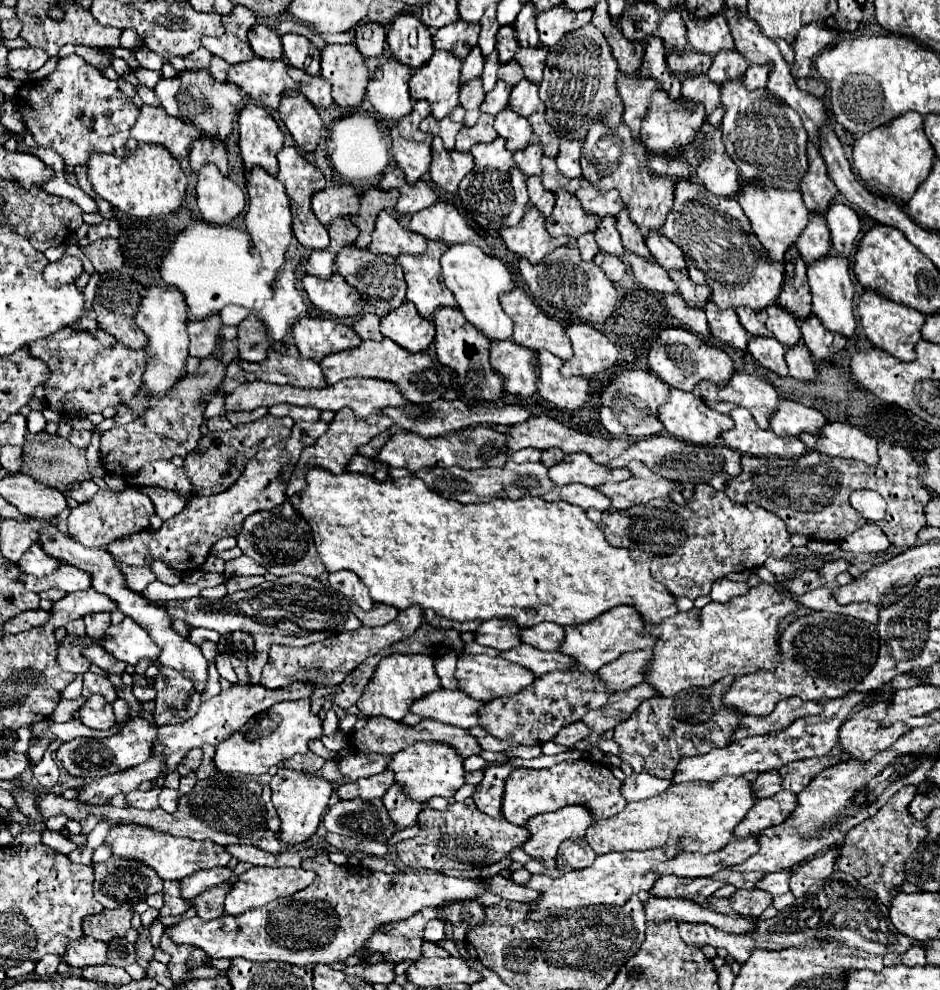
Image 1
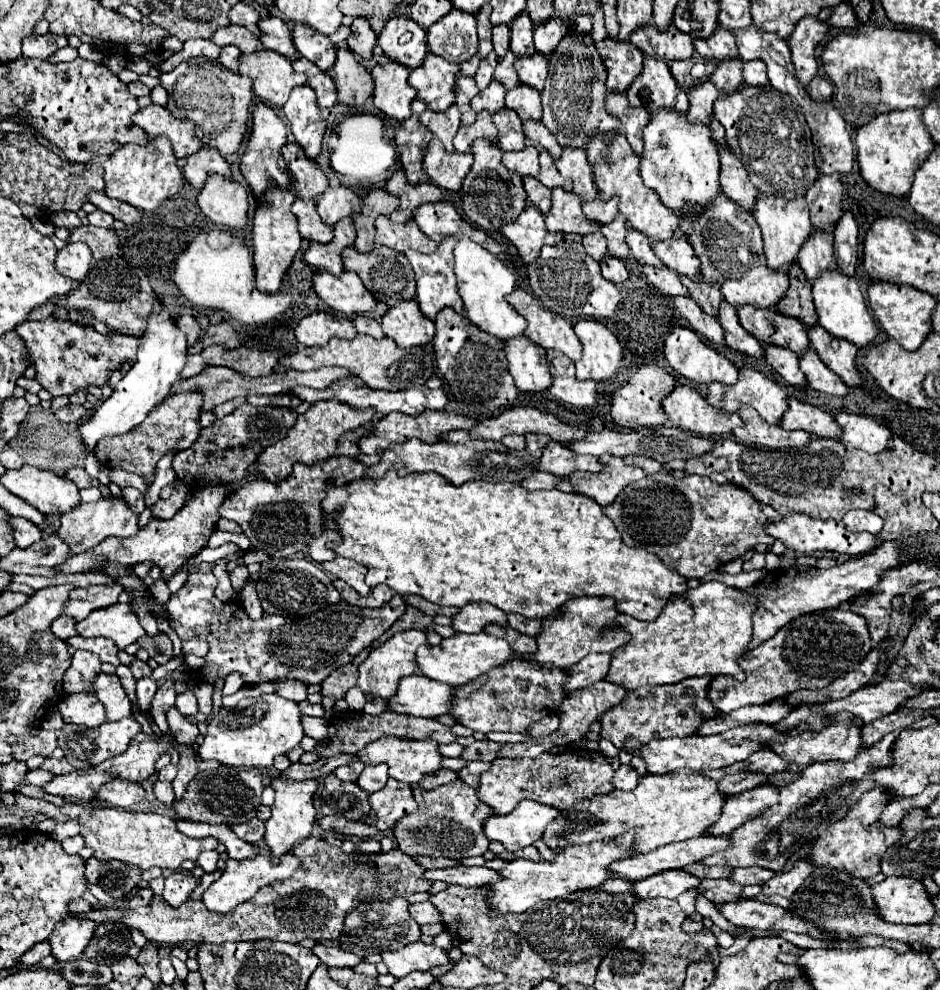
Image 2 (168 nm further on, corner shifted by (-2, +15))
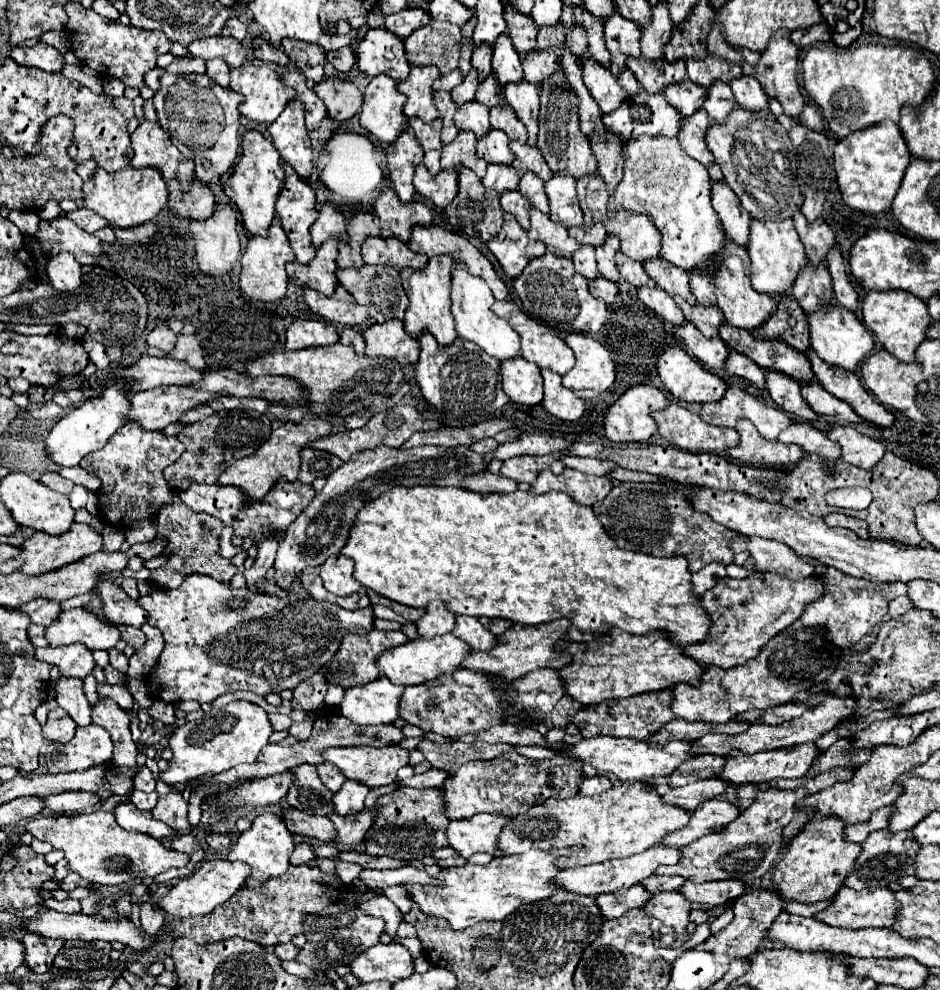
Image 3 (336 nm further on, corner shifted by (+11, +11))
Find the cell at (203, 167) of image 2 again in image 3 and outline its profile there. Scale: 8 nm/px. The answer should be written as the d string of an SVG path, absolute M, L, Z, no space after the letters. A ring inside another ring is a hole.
M193 177L189 181L189 189L181 191L181 181L171 179L167 181L169 187L169 209L181 217L189 219L205 219L213 213L215 197L207 183Z

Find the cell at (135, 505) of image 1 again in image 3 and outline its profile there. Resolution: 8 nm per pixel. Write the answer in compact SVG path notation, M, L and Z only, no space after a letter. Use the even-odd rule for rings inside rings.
M73 523L71 529L61 533L61 535L49 535L49 533L43 533L43 531L35 531L23 543L23 553L21 553L19 559L23 559L25 563L23 563L21 571L27 573L27 575L41 575L41 573L59 569L67 563L79 561L85 555L97 553L97 551L101 551L101 547L103 547L103 535L97 533L91 525L85 525L85 523Z

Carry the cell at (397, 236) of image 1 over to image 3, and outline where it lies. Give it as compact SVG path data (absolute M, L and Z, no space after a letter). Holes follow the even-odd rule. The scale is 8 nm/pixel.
M375 235L375 237L367 237L363 243L363 261L365 263L385 263L393 267L421 269L425 267L427 257L411 251L409 245L403 243L401 239L395 239L395 237L383 239Z

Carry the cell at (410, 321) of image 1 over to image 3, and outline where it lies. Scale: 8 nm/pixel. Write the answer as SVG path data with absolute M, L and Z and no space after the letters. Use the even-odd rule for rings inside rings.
M401 319L375 323L363 331L363 337L367 341L365 355L369 357L385 355L401 365L411 365L419 359L419 341L405 333Z

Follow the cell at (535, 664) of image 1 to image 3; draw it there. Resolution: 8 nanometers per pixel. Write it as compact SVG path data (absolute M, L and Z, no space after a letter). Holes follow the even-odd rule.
M457 615L457 629L453 629L453 635L467 641L475 651L489 651L499 645L497 637L489 629L485 629L477 617Z

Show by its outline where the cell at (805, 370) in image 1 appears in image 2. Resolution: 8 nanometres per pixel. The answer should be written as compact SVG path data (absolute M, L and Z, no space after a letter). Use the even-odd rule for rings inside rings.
M808 349L800 357L800 369L806 375L806 381L814 391L836 395L836 397L848 395L848 387L844 385L844 381L836 373L832 373L812 349Z

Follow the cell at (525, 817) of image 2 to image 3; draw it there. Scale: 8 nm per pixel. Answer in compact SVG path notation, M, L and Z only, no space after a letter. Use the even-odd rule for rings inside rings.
M481 813L477 817L465 821L451 821L447 829L449 845L459 851L461 857L469 859L475 853L491 853L499 849L499 837L507 823L515 821L513 815L487 815Z

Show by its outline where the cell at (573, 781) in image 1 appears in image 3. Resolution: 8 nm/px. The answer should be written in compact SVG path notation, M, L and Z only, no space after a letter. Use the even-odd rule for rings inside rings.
M509 751L491 761L471 761L461 765L445 783L445 801L449 819L467 819L477 813L527 813L533 805L543 803L551 797L567 799L579 793L579 783L583 781L583 771L579 763L555 759L533 761L515 751Z

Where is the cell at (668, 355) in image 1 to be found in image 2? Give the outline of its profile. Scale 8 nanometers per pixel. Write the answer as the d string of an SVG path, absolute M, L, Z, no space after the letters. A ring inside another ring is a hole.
M676 327L670 337L666 339L666 345L664 345L664 355L666 355L666 361L670 363L670 367L686 377L688 381L694 381L694 383L700 383L700 385L710 385L710 383L722 383L722 385L732 385L738 377L738 371L736 367L722 355L718 353L716 349L708 347L698 333L686 329L686 327Z

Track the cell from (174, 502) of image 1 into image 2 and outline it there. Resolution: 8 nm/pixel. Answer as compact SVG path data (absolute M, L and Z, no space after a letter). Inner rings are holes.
M110 469L110 481L116 483L116 485L120 485L120 487L136 487L142 493L148 491L148 483L140 475L134 475L134 473L128 473L128 471Z

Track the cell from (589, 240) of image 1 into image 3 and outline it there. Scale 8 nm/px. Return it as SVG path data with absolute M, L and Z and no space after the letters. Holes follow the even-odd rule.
M581 245L575 253L573 253L573 263L577 273L581 273L587 279L593 279L599 275L597 271L597 261L595 261L595 247L591 245Z

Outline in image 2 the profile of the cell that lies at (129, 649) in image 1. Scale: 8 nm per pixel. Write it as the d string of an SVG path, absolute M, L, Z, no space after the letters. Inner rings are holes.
M114 603L110 607L96 609L84 621L76 623L80 637L106 637L112 639L118 649L124 649L130 643L136 643L144 629L138 623L138 617L124 603Z

